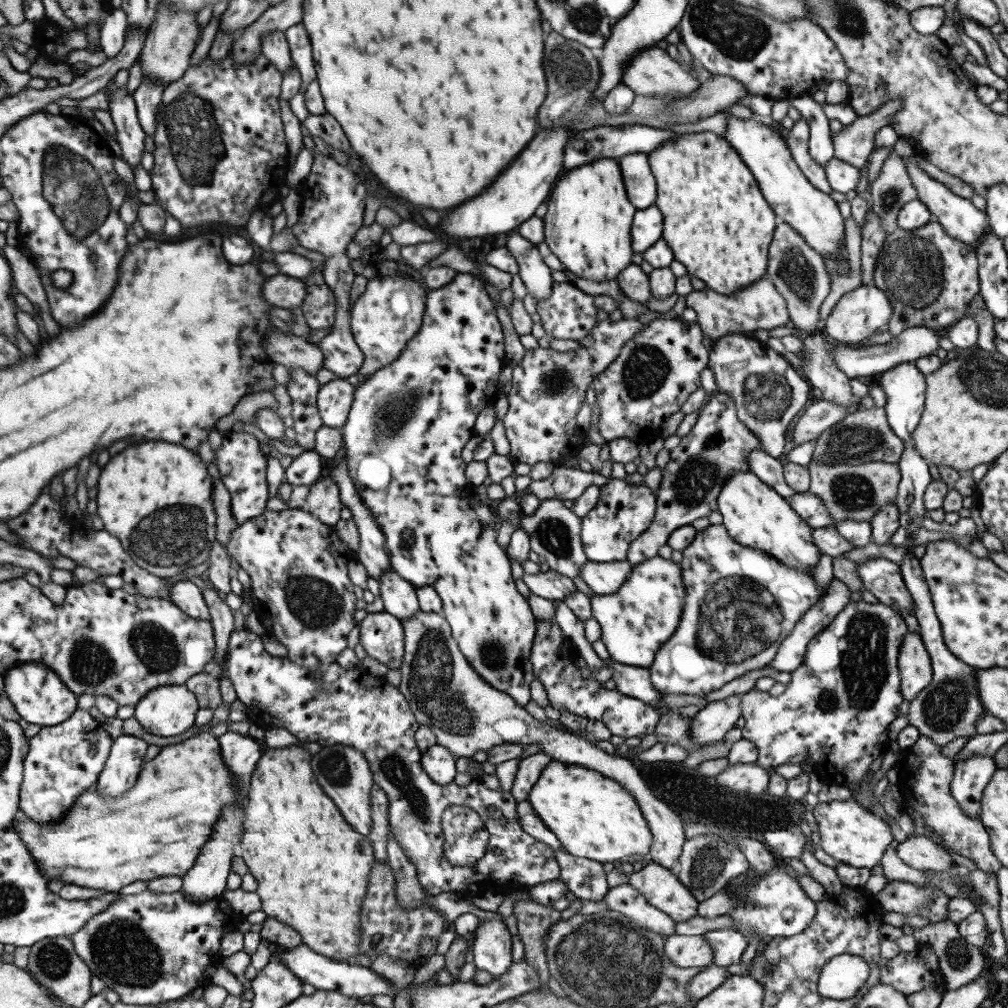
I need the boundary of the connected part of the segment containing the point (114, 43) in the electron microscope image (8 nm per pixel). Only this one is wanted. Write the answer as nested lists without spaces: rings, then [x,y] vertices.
[[[122,8],[113,9],[100,29],[101,50],[108,58],[116,56],[124,47],[128,16]]]

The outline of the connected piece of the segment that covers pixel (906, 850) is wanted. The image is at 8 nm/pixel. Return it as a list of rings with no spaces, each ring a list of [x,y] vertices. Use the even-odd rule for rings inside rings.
[[[910,836],[900,842],[897,855],[902,862],[920,871],[948,871],[955,866],[954,858],[941,845],[924,836]]]

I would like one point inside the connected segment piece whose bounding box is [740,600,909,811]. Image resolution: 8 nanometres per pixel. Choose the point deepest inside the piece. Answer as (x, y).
(836, 710)

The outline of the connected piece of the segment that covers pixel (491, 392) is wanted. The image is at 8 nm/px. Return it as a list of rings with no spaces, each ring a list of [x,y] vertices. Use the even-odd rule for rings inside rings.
[[[458,273],[449,284],[438,289],[430,289],[427,292],[423,324],[419,328],[416,337],[408,342],[406,349],[400,357],[384,368],[373,372],[369,379],[357,386],[353,403],[346,422],[341,426],[345,456],[348,463],[348,472],[354,482],[354,488],[362,497],[364,504],[374,515],[375,521],[385,538],[385,549],[394,569],[404,580],[413,584],[415,588],[433,585],[442,575],[452,574],[453,570],[466,566],[468,556],[478,548],[478,536],[482,534],[482,523],[470,506],[470,494],[473,487],[466,482],[466,463],[462,459],[462,449],[466,442],[475,436],[475,422],[478,414],[488,405],[493,404],[496,394],[500,392],[499,378],[502,369],[506,366],[506,350],[504,345],[503,325],[497,317],[497,312],[488,295],[483,282],[473,274]]]

